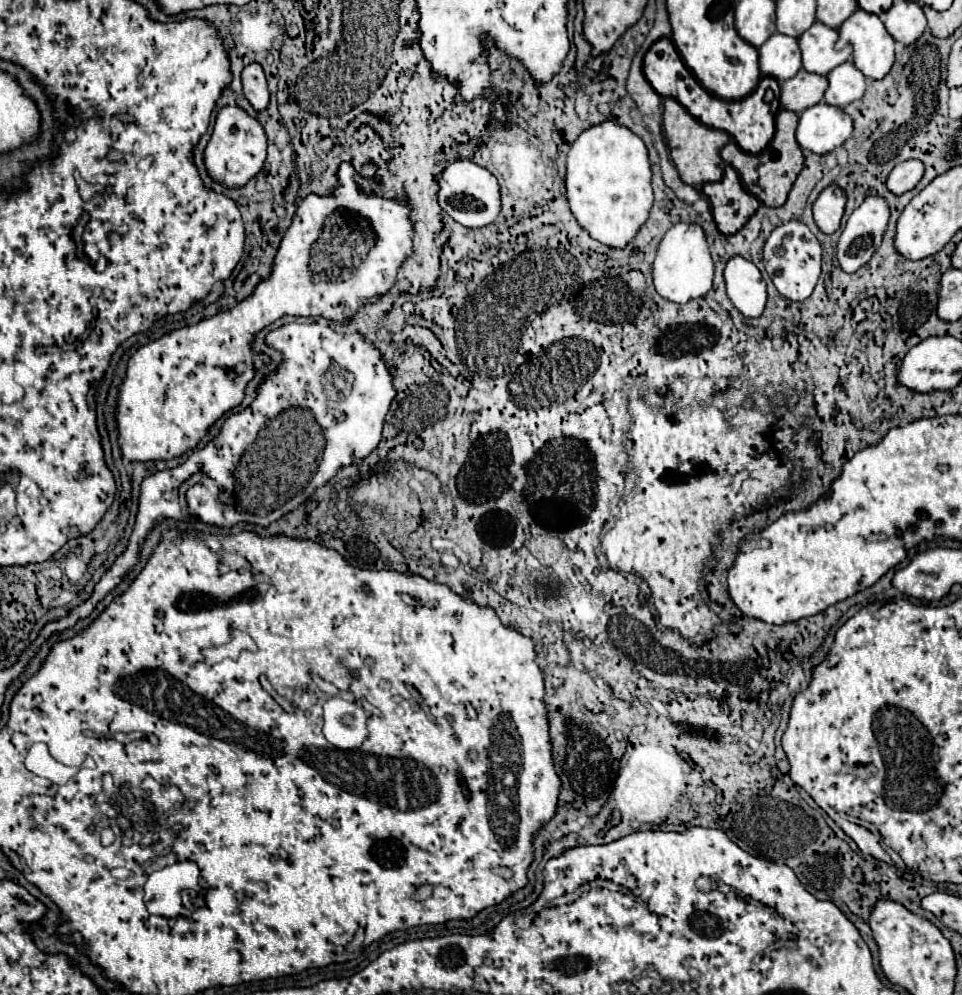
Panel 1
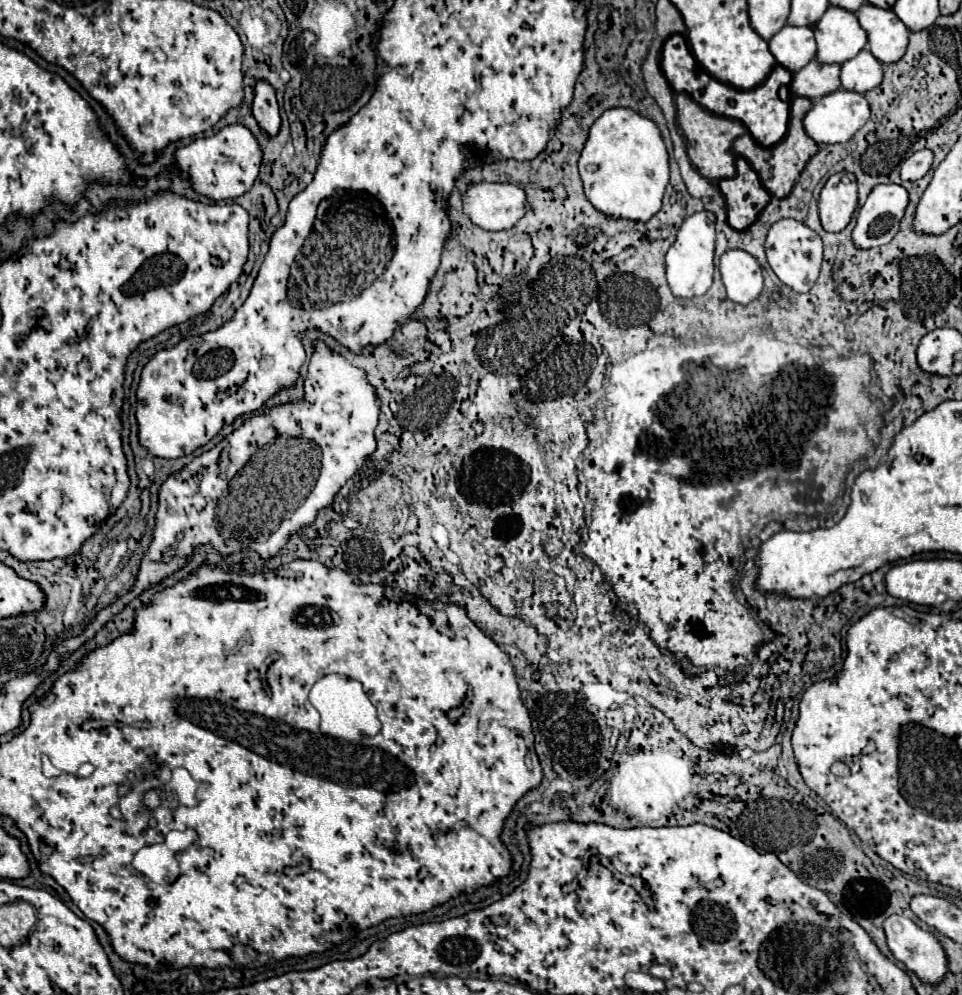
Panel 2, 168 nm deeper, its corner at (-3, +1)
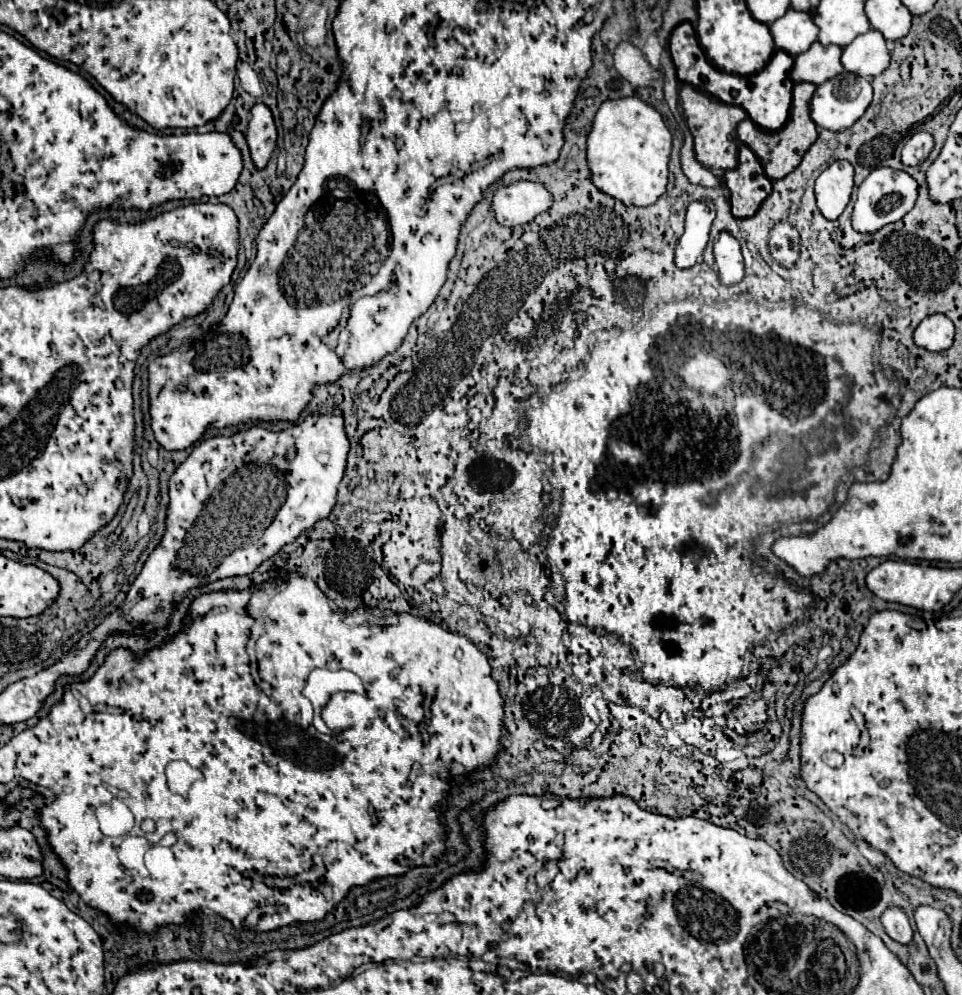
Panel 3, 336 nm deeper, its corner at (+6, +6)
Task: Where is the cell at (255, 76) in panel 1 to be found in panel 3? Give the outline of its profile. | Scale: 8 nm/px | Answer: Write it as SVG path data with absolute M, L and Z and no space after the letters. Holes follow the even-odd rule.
M255 104L251 110L251 122L247 128L247 144L257 170L263 170L275 150L277 130L273 116L265 104Z

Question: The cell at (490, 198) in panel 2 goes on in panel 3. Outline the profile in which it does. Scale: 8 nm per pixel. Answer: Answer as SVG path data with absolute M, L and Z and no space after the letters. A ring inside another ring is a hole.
M515 182L499 188L493 196L495 214L503 226L523 226L535 216L549 212L551 204L551 192L535 182Z

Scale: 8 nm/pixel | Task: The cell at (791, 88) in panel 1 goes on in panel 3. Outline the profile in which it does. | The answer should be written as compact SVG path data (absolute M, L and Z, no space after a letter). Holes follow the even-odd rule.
M815 42L807 52L795 56L795 64L791 70L793 82L813 82L819 86L825 80L835 78L843 72L841 54L841 46L823 46Z

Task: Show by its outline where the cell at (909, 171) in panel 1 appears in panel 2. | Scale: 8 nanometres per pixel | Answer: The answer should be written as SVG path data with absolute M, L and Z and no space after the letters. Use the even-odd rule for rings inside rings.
M922 149L922 151L910 155L900 165L900 177L902 177L902 181L918 181L928 173L930 165L932 165L932 151Z

